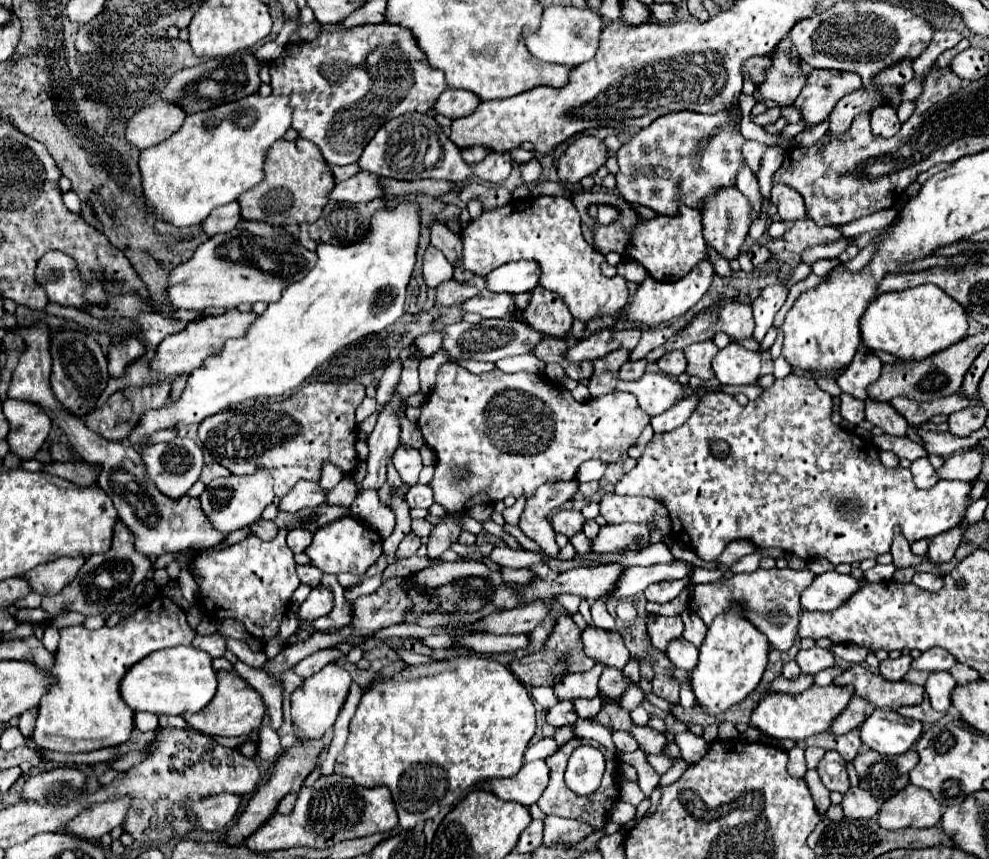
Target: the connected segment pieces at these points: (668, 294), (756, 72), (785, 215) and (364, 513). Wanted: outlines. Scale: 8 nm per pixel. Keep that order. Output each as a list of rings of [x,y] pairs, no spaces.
[[[710,261],[700,263],[684,279],[678,279],[678,281],[672,281],[672,283],[664,283],[664,281],[656,281],[654,277],[646,277],[638,285],[638,291],[636,291],[632,303],[628,303],[624,307],[624,313],[620,313],[620,317],[596,317],[596,321],[592,321],[592,325],[586,325],[586,329],[588,329],[588,333],[596,333],[600,329],[612,329],[622,319],[638,321],[638,323],[644,323],[644,325],[650,325],[650,327],[670,323],[672,319],[682,317],[690,307],[694,307],[704,297],[704,293],[708,291],[708,287],[712,283],[712,277],[714,277],[714,267],[712,267]]]
[[[750,57],[744,65],[742,71],[746,71],[756,83],[760,83],[764,79],[764,69],[772,63],[770,57]]]
[[[774,183],[772,191],[770,191],[770,199],[772,203],[778,205],[778,215],[782,221],[798,221],[806,215],[804,209],[804,199],[800,197],[800,193],[788,185],[780,185]]]
[[[374,489],[360,493],[352,503],[350,511],[352,511],[352,517],[366,523],[370,529],[380,533],[383,539],[389,537],[394,530],[396,522],[394,511],[390,507],[384,507],[378,501],[378,491]]]

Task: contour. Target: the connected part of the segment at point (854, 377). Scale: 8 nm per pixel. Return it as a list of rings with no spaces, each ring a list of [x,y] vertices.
[[[858,351],[852,363],[838,377],[838,385],[844,393],[864,401],[868,397],[866,387],[878,379],[880,369],[882,369],[882,361],[878,359],[878,355],[868,351]]]

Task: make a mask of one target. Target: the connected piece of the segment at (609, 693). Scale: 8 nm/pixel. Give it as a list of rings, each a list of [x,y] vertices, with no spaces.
[[[606,667],[598,681],[600,693],[604,693],[610,699],[620,699],[630,685],[632,685],[632,681],[626,681],[624,673],[620,669],[612,669],[612,667]]]

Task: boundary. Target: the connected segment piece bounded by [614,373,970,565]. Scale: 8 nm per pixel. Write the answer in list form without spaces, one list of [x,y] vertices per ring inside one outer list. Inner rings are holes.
[[[790,373],[784,379],[776,379],[772,387],[764,389],[762,395],[756,401],[750,401],[746,407],[742,407],[732,395],[726,395],[718,389],[704,393],[704,397],[700,397],[700,401],[698,401],[698,409],[692,411],[692,415],[688,417],[688,421],[684,425],[680,425],[678,429],[674,429],[670,433],[652,437],[652,441],[646,445],[638,463],[616,483],[614,493],[616,495],[642,495],[642,497],[652,497],[656,501],[662,501],[662,505],[670,511],[674,539],[678,539],[680,543],[690,547],[702,561],[708,561],[708,563],[718,561],[720,553],[724,551],[724,547],[730,541],[746,539],[746,541],[754,543],[758,549],[778,547],[784,553],[794,553],[796,557],[800,557],[804,561],[808,561],[808,557],[826,557],[832,565],[840,565],[840,563],[852,565],[856,561],[876,559],[878,555],[888,553],[892,539],[894,539],[894,527],[900,527],[900,533],[908,543],[914,543],[918,539],[932,539],[938,533],[944,533],[944,531],[956,527],[968,507],[968,503],[966,503],[968,489],[970,489],[970,485],[964,481],[938,481],[932,489],[916,489],[910,469],[884,467],[878,457],[878,447],[872,441],[862,439],[856,433],[846,431],[840,425],[832,423],[832,395],[830,393],[824,393],[812,377],[798,377],[798,375]],[[712,437],[722,437],[728,443],[730,451],[726,457],[716,457],[712,453],[712,449],[710,449]]]

